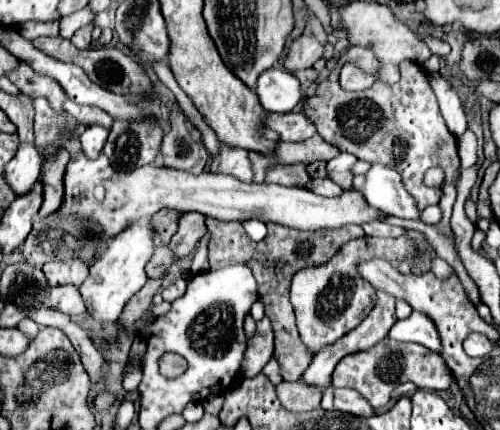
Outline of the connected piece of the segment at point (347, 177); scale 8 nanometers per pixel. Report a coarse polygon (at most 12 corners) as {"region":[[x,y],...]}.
{"region":[[339,154],[327,162],[327,172],[341,188],[351,188],[351,164],[357,158]]}

